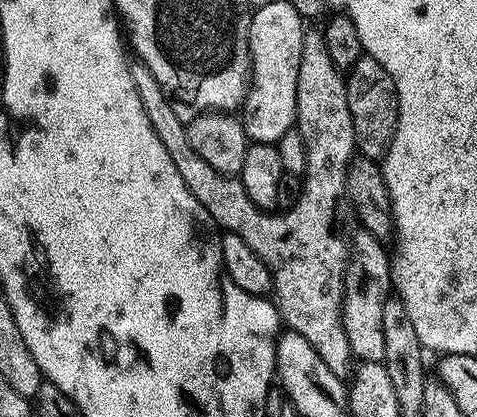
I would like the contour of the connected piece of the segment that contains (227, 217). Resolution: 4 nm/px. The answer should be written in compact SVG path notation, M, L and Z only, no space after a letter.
M307 30L302 37L300 73L296 77L296 129L300 137L304 137L306 171L300 176L300 197L281 213L261 211L248 197L248 193L244 193L241 178L217 171L212 165L208 165L208 161L204 161L204 157L200 157L200 153L196 153L196 149L192 149L192 145L188 145L186 124L180 121L180 117L176 117L176 109L172 109L160 85L156 85L156 77L152 77L152 73L141 61L131 62L130 72L136 85L136 93L140 93L140 105L144 105L144 113L148 113L152 129L156 129L156 137L160 137L164 149L168 149L168 157L172 157L172 165L176 165L176 173L184 177L184 185L190 190L192 197L196 197L196 201L200 201L200 205L208 209L218 228L231 235L244 237L244 242L250 246L252 253L256 253L256 257L260 257L260 261L268 265L272 299L277 306L281 322L289 330L300 333L300 337L304 337L304 341L308 341L308 345L312 345L312 349L320 353L320 361L324 361L324 365L328 365L332 373L340 377L345 376L346 366L348 371L352 363L348 337L344 337L342 324L342 289L348 266L348 243L344 235L342 239L341 233L338 232L338 210L344 207L346 169L356 154L356 144L352 113L348 113L346 81L343 72L334 64L328 53L328 45L321 30Z

